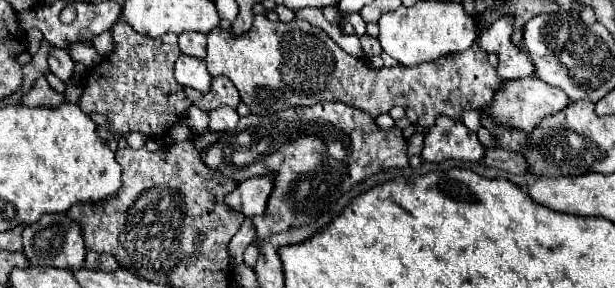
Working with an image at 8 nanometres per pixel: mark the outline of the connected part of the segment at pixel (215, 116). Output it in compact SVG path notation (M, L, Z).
M219 107L215 111L209 111L209 133L219 133L219 131L233 131L239 121L236 110L229 107Z

